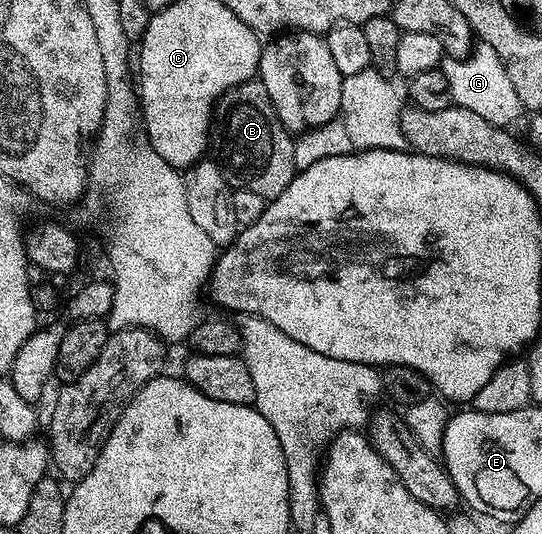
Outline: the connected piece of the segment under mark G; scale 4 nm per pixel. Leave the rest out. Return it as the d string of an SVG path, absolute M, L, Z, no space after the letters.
M478 41L475 42L474 50L465 59L447 58L441 64L440 70L444 77L448 77L448 89L451 100L457 106L464 109L472 109L484 121L492 121L492 125L509 128L510 123L518 119L518 114L523 114L524 108L516 88L508 78L508 69L504 69L502 59L492 49L492 45Z

